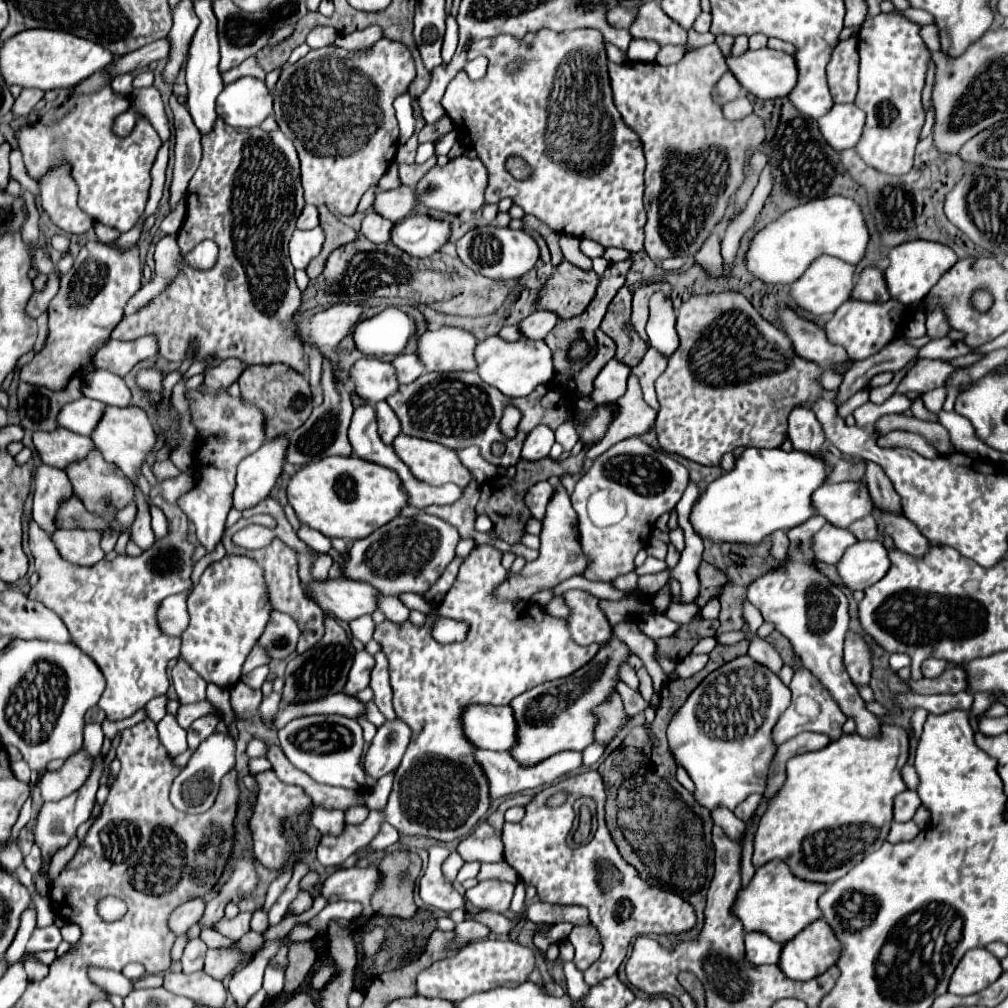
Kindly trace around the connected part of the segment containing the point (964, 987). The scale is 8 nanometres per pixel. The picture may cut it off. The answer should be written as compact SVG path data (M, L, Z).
M975 948L969 950L959 966L955 968L951 982L949 982L949 992L957 996L969 996L977 994L979 990L987 988L991 982L995 982L1001 976L1001 964L999 960L989 954L985 948Z

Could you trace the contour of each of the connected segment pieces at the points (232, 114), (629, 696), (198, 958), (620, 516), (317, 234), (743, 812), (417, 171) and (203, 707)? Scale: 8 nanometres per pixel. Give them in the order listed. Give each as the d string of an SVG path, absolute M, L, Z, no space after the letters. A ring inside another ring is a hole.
M239 78L223 88L217 98L217 114L237 128L255 128L273 114L273 98L263 80Z
M623 682L617 684L617 692L621 694L623 704L625 704L625 710L627 710L629 716L635 716L635 714L643 712L643 710L649 706L649 704L641 698L641 694L639 694L637 690L631 690L631 688L629 688L627 684L623 684Z
M193 938L187 942L185 950L183 950L183 958L181 958L181 964L183 964L183 972L185 974L191 974L191 972L197 972L203 968L203 958L205 958L205 952L207 952L207 946L201 938Z
M641 438L617 442L597 456L571 494L577 512L579 542L587 556L587 580L611 582L635 568L633 560L649 544L655 520L675 508L689 484L689 470L665 450L655 450Z
M321 226L311 228L311 230L295 230L293 238L289 242L289 252L291 252L291 262L295 268L307 268L311 258L315 258L321 252L321 246L325 242L325 234Z
M751 794L747 800L743 800L743 802L735 808L735 814L737 814L743 822L747 822L747 820L751 818L751 814L757 810L759 798L761 798L761 794Z
M431 156L425 164L399 164L401 184L415 186L415 182L419 182L419 178L433 166L435 166L435 156Z
M203 700L203 702L181 706L179 712L177 712L177 722L179 722L181 728L187 728L193 720L197 720L201 716L207 716L207 714L215 714L215 716L219 716L223 720L223 714L209 700Z

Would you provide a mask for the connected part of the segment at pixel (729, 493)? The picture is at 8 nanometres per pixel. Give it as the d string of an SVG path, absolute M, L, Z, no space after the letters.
M747 448L737 458L735 468L713 480L703 492L703 498L699 496L695 500L689 514L689 522L695 534L699 534L699 538L711 540L715 544L759 544L765 536L773 534L775 530L791 530L793 526L799 526L815 514L811 506L811 494L825 482L829 470L831 464L827 458L813 458L799 450L785 452L781 448Z

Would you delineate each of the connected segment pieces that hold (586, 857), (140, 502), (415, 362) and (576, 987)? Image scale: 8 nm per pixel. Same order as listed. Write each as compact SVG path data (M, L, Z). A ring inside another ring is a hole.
M597 770L581 772L573 778L561 780L545 790L541 790L529 804L527 814L519 824L505 822L503 826L503 844L505 844L505 860L519 872L521 880L533 884L537 888L537 896L541 902L561 904L561 906L583 906L589 910L589 920L597 928L603 944L603 952L599 960L595 960L587 972L585 980L589 986L599 984L601 980L615 976L619 964L627 954L627 946L633 938L641 934L683 934L689 932L697 916L693 906L683 898L675 896L669 890L661 890L659 886L649 886L639 878L635 868L631 868L621 856L611 840L611 834L605 824L605 788ZM557 792L567 792L567 800L553 808L547 806L547 800ZM579 796L589 796L597 802L597 820L599 828L591 842L581 848L569 848L567 836L573 824L573 802Z
M135 488L135 498L137 498L137 518L131 526L131 536L129 540L135 542L141 550L147 550L151 546L151 542L155 540L153 536L153 530L151 530L151 516L149 516L149 506L147 506L147 500L143 496L143 492L139 488Z
M399 354L391 360L391 366L395 366L399 384L411 384L425 372L425 366L415 354Z
M565 962L563 970L565 970L565 976L567 976L567 994L575 1004L579 1004L587 996L585 992L587 992L589 986L583 982L583 974L575 968L573 962Z

